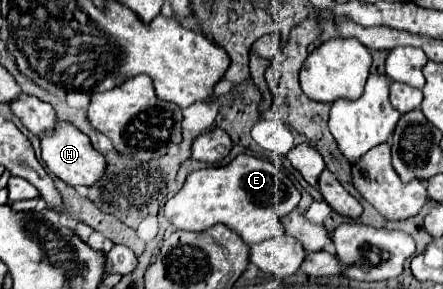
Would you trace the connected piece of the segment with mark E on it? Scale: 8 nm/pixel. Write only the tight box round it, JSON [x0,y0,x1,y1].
[165,155,301,245]

